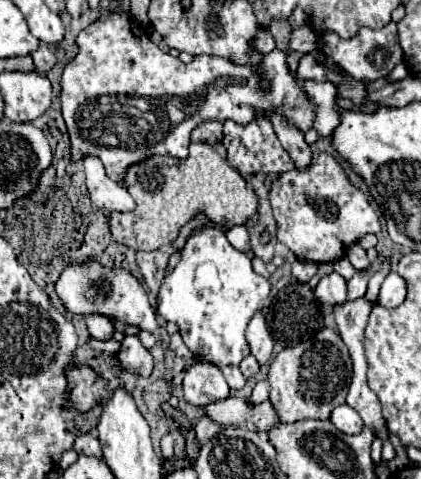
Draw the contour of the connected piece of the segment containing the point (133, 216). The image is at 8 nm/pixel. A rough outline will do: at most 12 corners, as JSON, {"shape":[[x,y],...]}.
{"shape":[[207,143],[129,167],[111,237],[155,251],[203,213],[245,225],[257,195]]}

